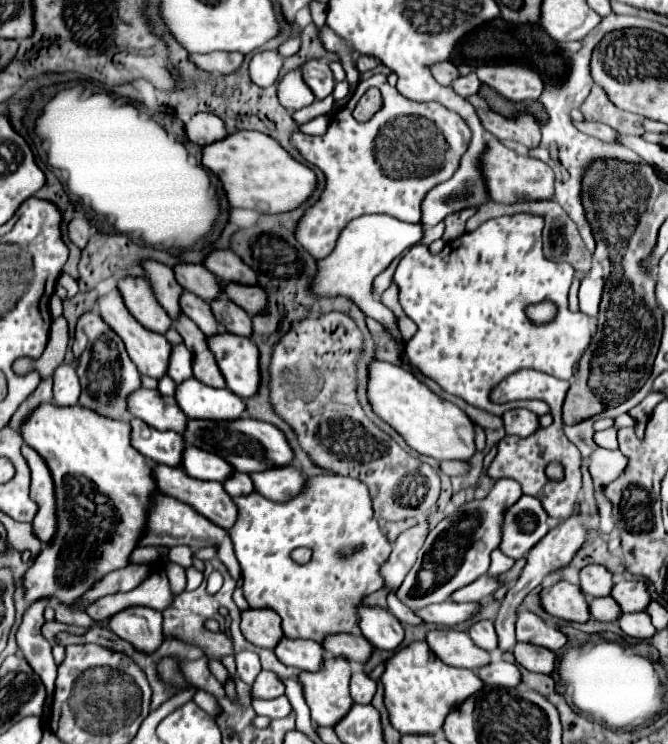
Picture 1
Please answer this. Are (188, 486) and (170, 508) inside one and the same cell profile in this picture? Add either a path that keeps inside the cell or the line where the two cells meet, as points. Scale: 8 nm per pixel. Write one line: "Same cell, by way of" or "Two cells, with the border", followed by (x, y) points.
Two cells, with the border (159, 492), (174, 497), (174, 499), (179, 499), (182, 503), (191, 505), (200, 515), (209, 519), (218, 527), (228, 530)

